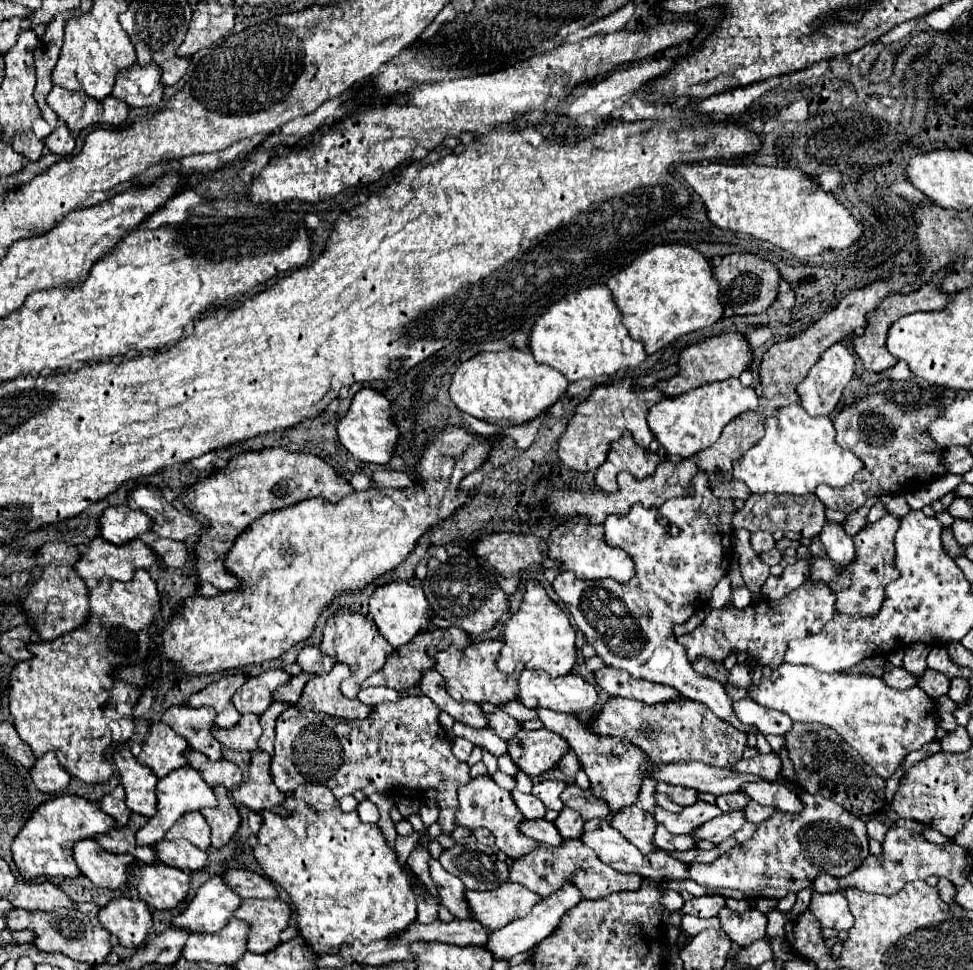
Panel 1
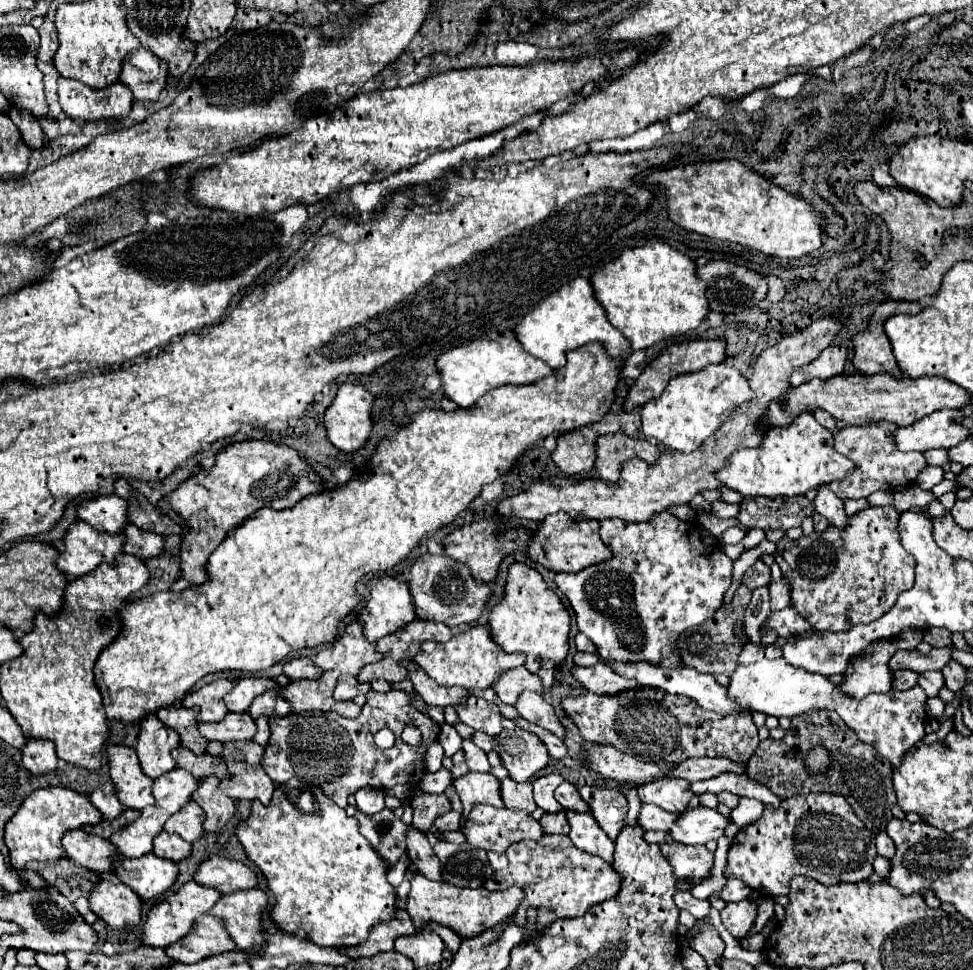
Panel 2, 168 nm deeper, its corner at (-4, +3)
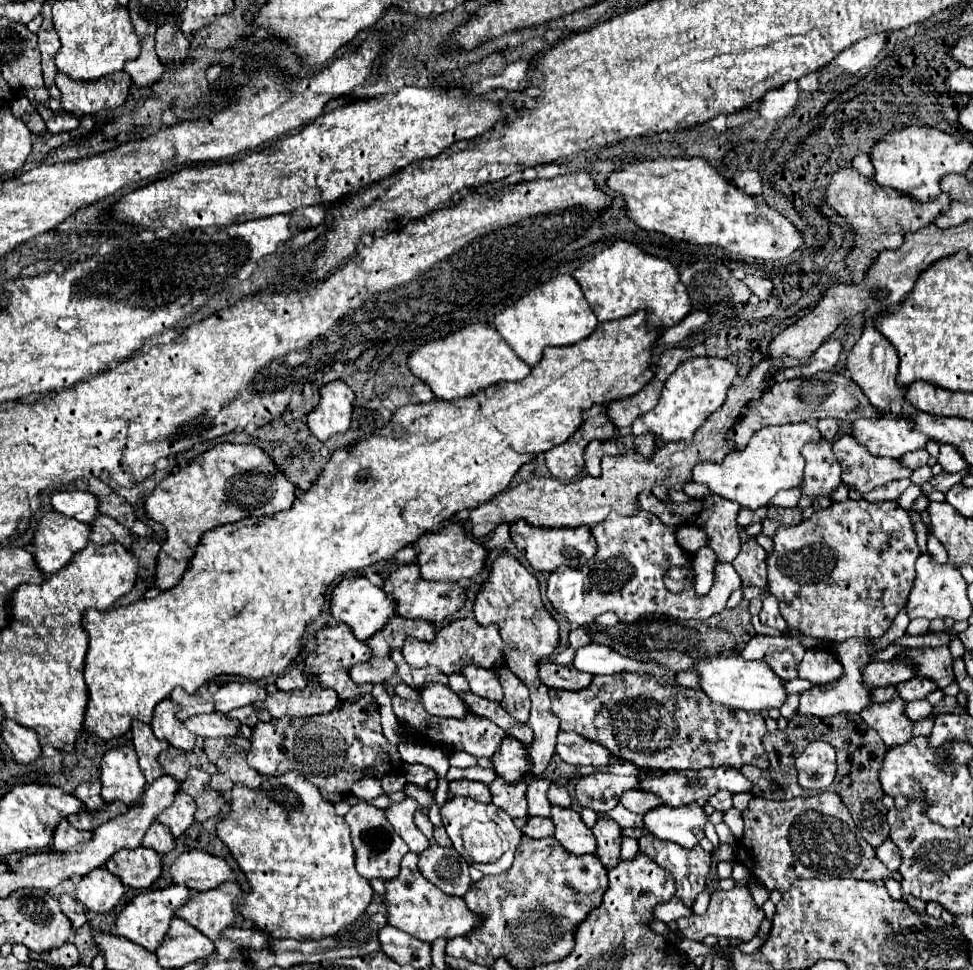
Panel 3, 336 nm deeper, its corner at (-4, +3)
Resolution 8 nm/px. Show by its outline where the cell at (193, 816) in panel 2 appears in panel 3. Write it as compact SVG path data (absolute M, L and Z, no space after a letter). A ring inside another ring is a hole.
M178 790L176 796L174 796L172 806L168 806L166 810L162 810L162 812L156 816L156 820L162 822L162 824L166 824L166 826L170 828L172 836L178 838L180 834L184 834L184 830L186 830L188 826L192 826L192 822L194 822L194 812L196 812L194 800L192 800L188 794L184 794L182 790Z

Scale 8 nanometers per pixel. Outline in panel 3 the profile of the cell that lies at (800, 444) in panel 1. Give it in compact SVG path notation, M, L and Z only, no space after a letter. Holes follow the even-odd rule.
M790 424L790 426L768 426L756 432L748 446L740 452L730 452L720 464L698 462L692 470L692 482L706 484L712 494L726 500L734 500L748 510L766 506L778 490L794 488L802 482L804 456L800 454L806 442L820 440L820 432L812 424Z

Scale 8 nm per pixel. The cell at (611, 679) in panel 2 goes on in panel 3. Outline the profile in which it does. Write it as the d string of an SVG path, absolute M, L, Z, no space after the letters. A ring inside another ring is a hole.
M540 662L538 664L538 678L548 688L580 690L582 686L588 686L588 682L592 680L592 674L580 674L578 670L572 670L572 666L558 666L552 662Z

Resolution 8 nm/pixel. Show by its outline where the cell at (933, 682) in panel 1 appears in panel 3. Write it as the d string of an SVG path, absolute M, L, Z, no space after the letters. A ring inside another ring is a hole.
M910 678L906 682L896 684L896 692L902 700L912 702L912 700L922 700L926 698L930 692L934 692L938 686L934 682L928 682L926 678Z

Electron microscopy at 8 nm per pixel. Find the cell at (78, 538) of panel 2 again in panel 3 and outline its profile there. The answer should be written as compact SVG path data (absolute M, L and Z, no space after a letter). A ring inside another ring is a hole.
M48 512L36 520L32 538L34 562L44 576L64 568L76 550L84 550L88 544L90 526L76 522L58 512Z

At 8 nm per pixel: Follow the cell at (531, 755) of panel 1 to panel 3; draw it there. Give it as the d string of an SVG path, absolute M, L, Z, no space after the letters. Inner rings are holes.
M508 736L496 754L492 756L492 768L508 784L514 784L520 774L524 774L524 744Z

